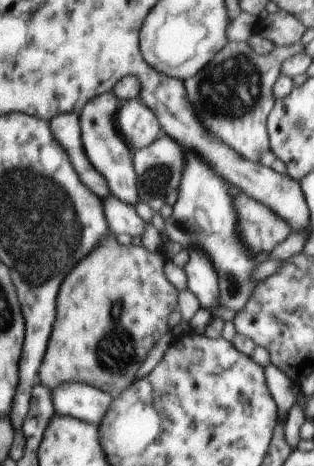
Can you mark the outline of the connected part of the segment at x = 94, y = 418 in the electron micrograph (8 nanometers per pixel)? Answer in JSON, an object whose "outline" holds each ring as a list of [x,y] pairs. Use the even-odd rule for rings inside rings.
{"outline":[[[64,383],[52,392],[57,415],[79,418],[97,427],[114,404],[113,394],[89,383]]]}

